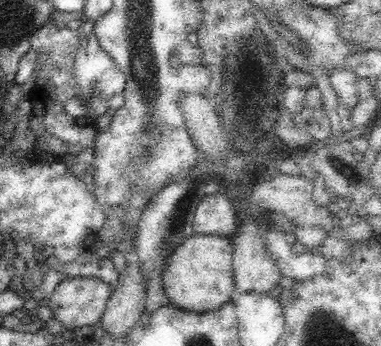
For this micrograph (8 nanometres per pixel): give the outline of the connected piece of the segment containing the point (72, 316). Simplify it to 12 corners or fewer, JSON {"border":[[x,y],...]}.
{"border":[[65,277],[47,299],[55,326],[100,321],[111,293],[103,279]]}

